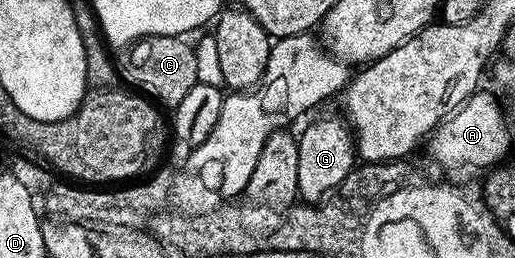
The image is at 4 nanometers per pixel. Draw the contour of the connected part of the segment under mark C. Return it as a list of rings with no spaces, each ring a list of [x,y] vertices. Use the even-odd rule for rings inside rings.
[[[183,35],[142,37],[124,52],[124,57],[119,57],[119,79],[125,80],[129,89],[151,98],[157,105],[165,104],[168,110],[176,109],[201,79],[200,60],[186,41]]]

